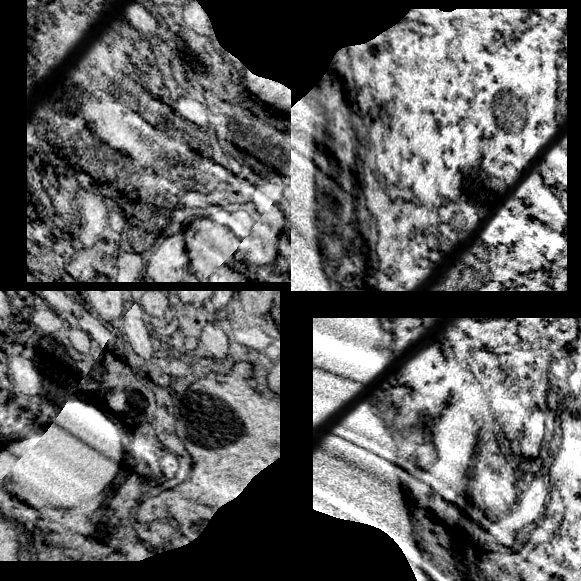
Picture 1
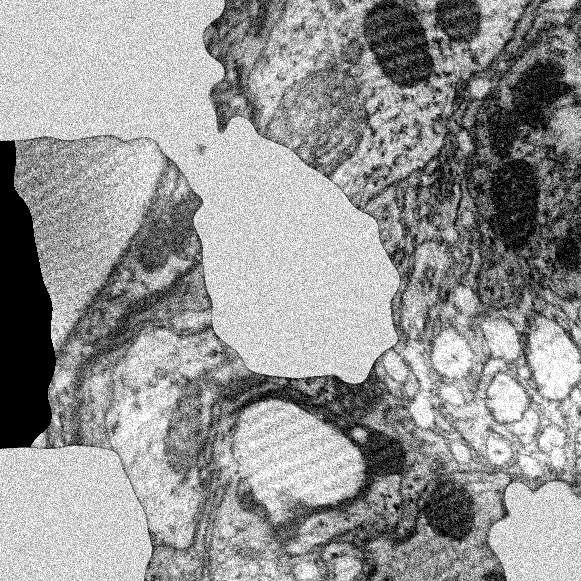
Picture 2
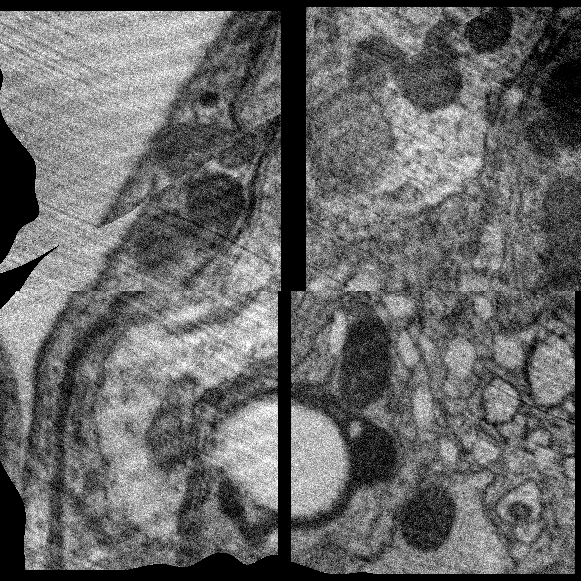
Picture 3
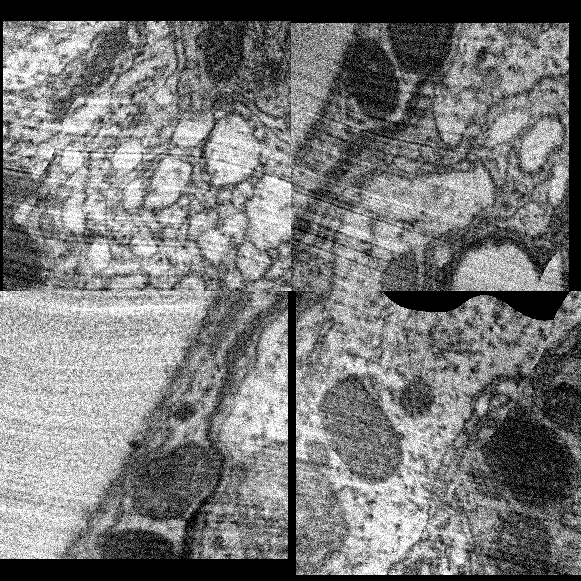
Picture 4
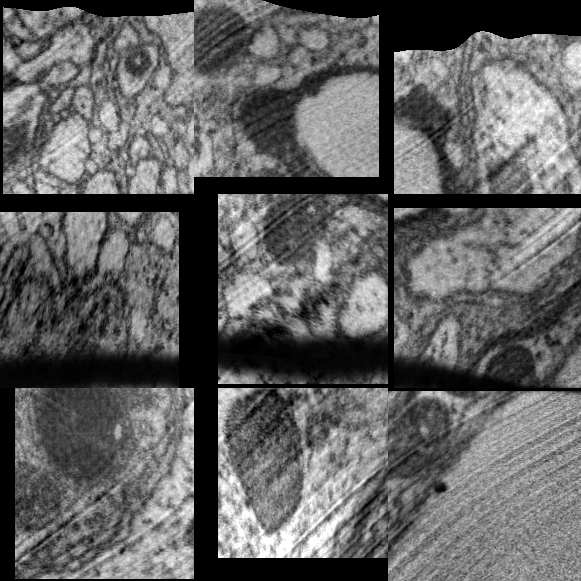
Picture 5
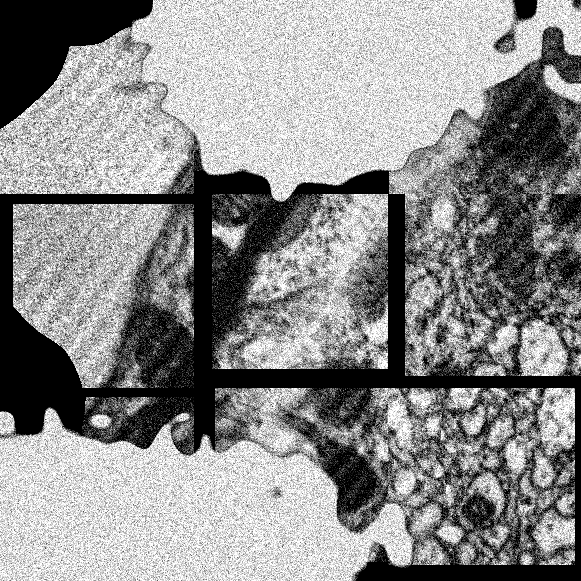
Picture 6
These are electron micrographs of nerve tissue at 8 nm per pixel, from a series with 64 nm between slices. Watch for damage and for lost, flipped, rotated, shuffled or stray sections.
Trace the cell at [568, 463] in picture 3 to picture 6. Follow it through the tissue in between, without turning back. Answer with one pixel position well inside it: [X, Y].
[543, 476]

